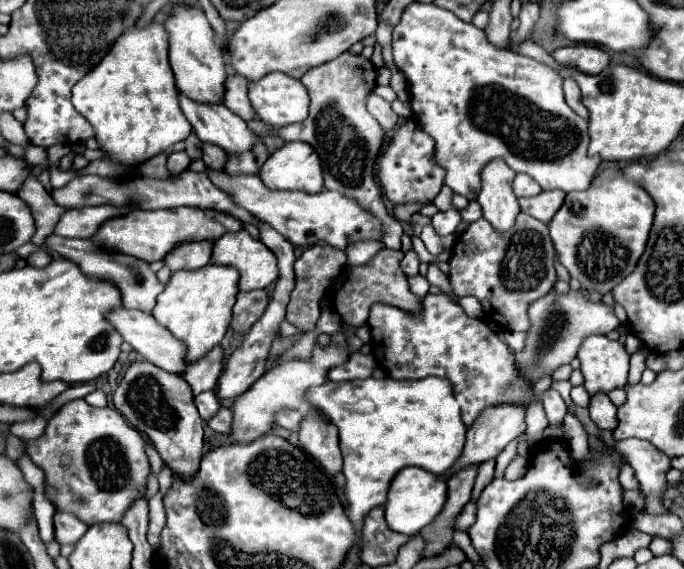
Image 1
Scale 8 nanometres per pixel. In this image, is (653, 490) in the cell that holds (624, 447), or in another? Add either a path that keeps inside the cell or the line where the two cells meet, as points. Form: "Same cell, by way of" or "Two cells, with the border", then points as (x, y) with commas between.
Same cell, by way of (642, 467)

